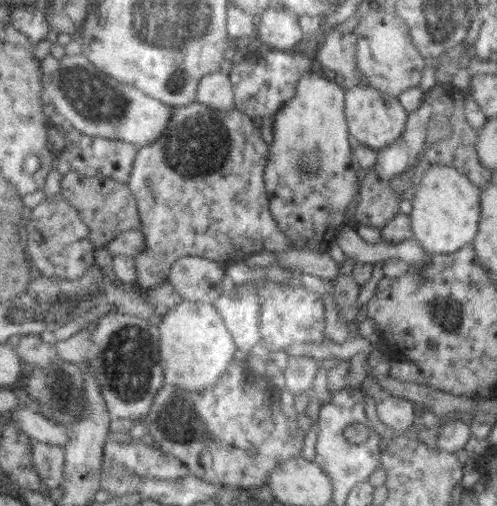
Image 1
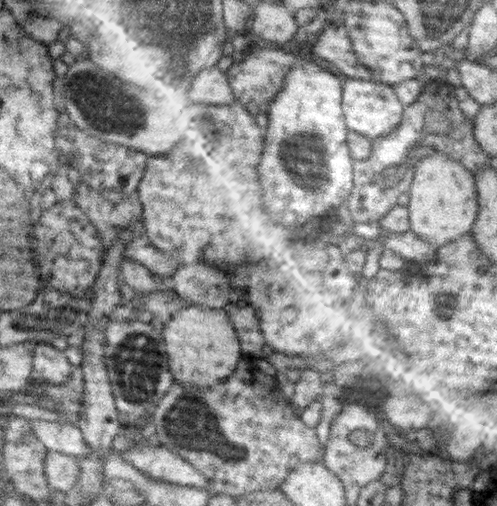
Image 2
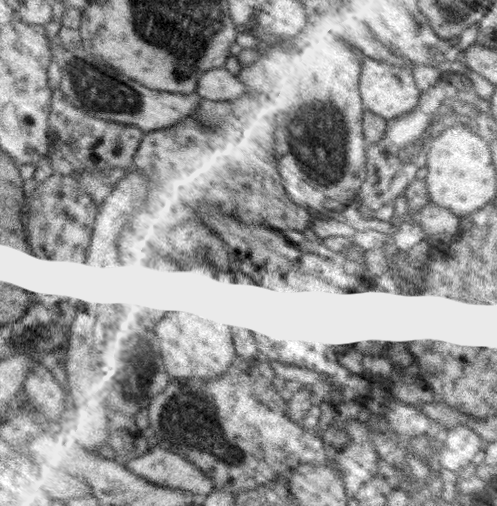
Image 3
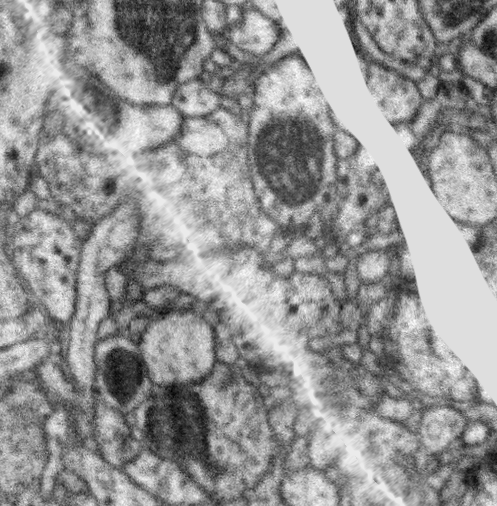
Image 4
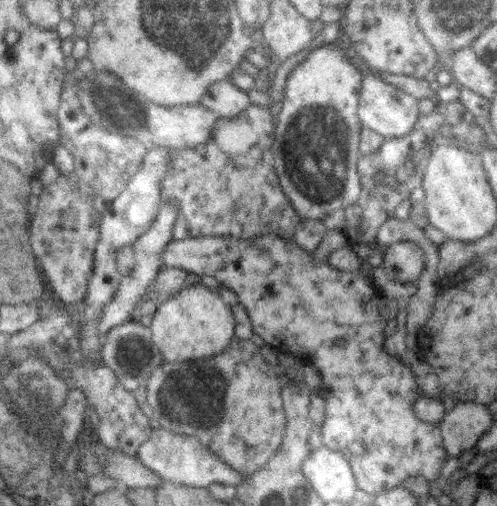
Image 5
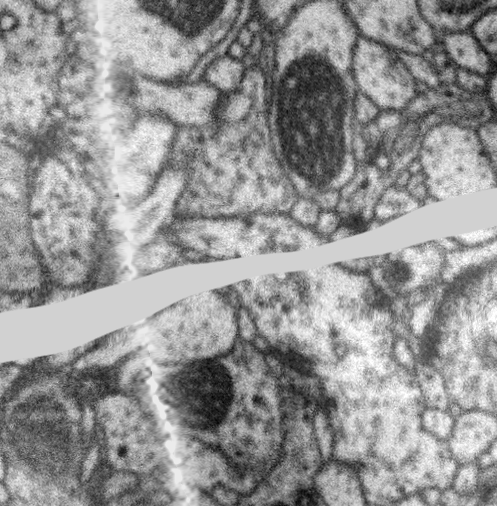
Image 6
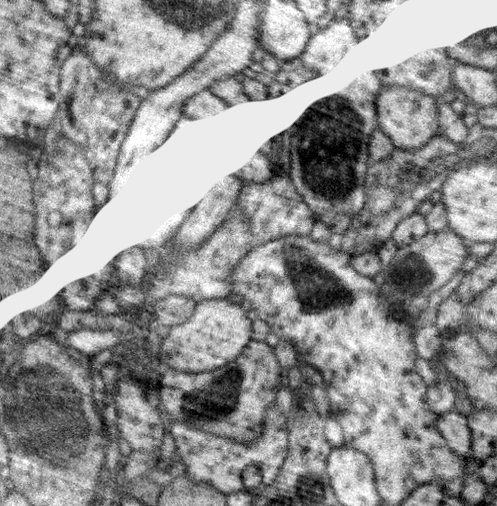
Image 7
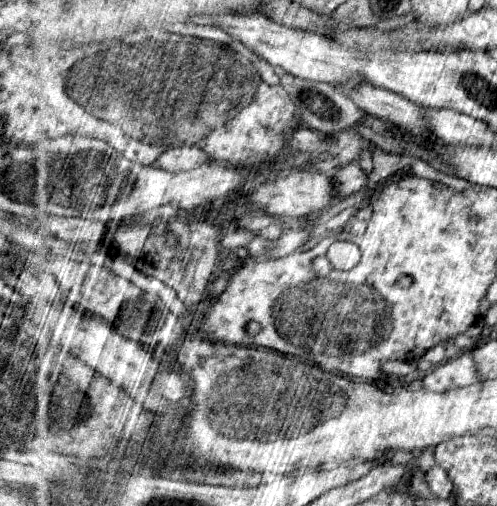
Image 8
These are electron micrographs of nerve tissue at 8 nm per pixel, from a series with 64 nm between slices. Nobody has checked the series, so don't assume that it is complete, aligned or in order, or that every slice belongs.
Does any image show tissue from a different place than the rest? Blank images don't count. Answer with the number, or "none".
8

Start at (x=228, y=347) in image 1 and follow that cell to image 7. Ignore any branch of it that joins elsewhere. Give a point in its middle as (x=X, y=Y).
(x=218, y=332)

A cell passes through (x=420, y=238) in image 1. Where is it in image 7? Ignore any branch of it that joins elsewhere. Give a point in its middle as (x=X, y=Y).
(x=482, y=209)

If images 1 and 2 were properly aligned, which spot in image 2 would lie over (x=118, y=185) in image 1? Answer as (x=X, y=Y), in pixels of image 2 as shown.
(x=125, y=192)

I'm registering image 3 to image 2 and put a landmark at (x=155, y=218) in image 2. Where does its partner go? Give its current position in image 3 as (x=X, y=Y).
(x=151, y=185)

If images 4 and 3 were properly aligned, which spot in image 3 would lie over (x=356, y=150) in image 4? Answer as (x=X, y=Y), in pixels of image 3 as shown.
(x=385, y=128)

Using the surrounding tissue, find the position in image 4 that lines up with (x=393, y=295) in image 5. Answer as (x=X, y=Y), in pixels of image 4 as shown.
(x=360, y=299)

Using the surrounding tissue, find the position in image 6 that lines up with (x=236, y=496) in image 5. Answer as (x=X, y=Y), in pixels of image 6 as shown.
(x=238, y=505)

